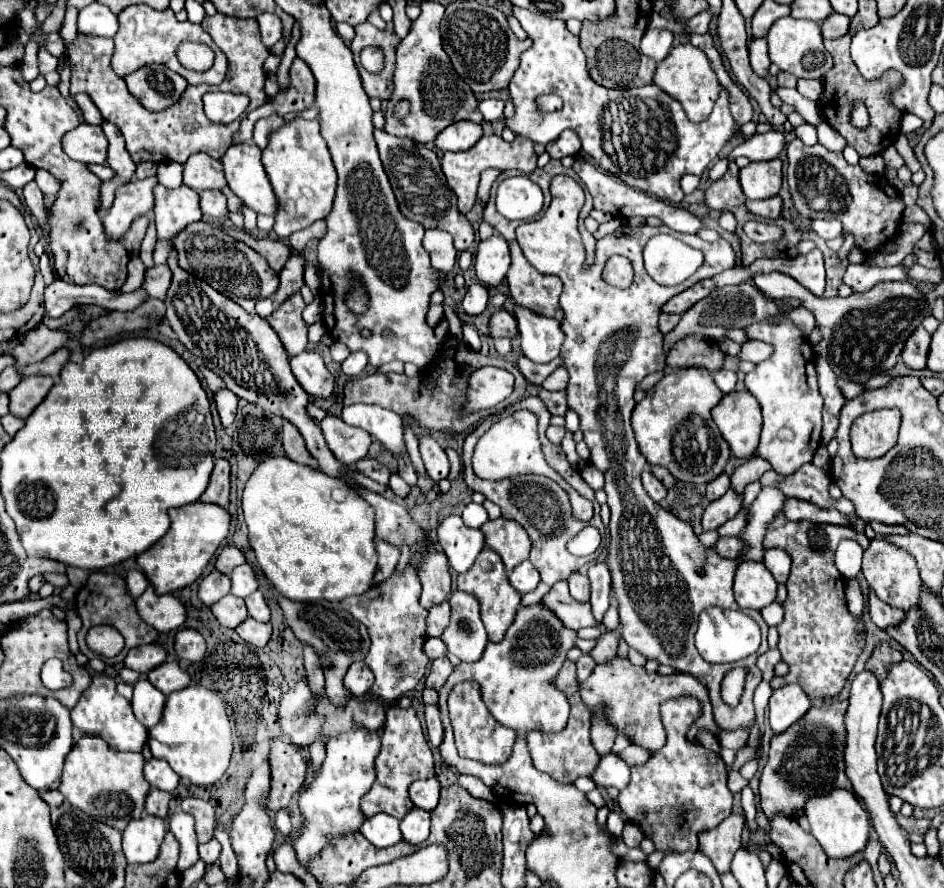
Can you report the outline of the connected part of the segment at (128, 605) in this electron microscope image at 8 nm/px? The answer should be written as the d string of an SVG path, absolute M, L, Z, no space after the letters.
M91 572L87 584L85 584L85 586L77 592L77 596L75 596L75 610L77 610L77 614L79 614L81 620L83 620L83 628L81 628L79 634L77 634L79 650L81 650L89 660L95 658L95 652L91 652L91 650L87 648L87 644L85 644L85 634L87 634L87 630L89 630L91 626L95 626L95 624L109 624L109 626L115 626L115 628L123 634L123 638L125 638L125 648L121 650L121 654L115 656L115 658L103 658L105 664L119 664L119 662L123 662L123 658L127 656L127 650L129 650L129 648L135 648L135 646L139 646L139 644L151 644L151 642L155 642L157 636L159 636L151 626L145 626L145 624L143 624L143 620L139 618L139 614L137 614L137 610L135 610L135 602L129 598L129 594L127 594L127 590L125 590L125 580L123 580L121 576L117 576L117 574Z

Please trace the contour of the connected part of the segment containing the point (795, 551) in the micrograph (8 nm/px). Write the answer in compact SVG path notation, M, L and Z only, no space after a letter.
M777 514L773 522L767 526L763 546L765 548L783 548L791 560L791 574L787 580L787 600L785 620L777 626L779 630L779 652L783 662L787 662L789 672L783 678L773 678L771 686L781 688L785 684L797 682L809 698L835 698L858 656L865 646L864 623L855 618L843 604L845 578L833 564L833 554L837 544L843 538L851 538L859 542L863 548L869 546L869 540L863 532L857 532L849 526L833 526L833 524L813 524L813 522L793 522L783 514Z

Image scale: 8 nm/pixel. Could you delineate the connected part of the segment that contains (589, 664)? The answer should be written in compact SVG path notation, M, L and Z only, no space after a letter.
M583 654L577 660L577 678L579 678L579 682L583 682L593 672L593 668L595 668L595 662L591 660L591 656L589 654Z

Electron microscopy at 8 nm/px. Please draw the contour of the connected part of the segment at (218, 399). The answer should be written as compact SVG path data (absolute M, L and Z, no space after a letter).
M221 390L221 392L215 394L215 404L217 404L219 416L221 416L221 422L223 422L225 428L229 428L235 420L237 402L239 402L239 398L233 396L233 392L229 392L229 390Z

